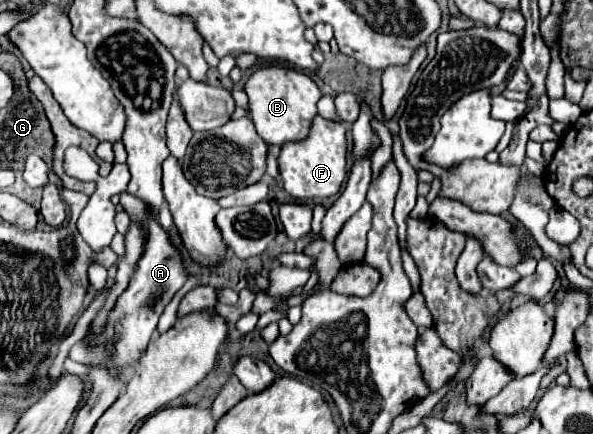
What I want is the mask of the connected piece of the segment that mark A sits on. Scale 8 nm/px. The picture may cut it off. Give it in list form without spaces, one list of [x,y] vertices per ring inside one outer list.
[[[151,220],[147,246],[139,262],[139,270],[135,272],[131,286],[119,296],[119,302],[111,312],[111,322],[107,322],[107,334],[103,334],[103,338],[99,338],[99,346],[95,346],[97,354],[91,354],[91,350],[87,350],[83,342],[77,342],[71,348],[69,358],[81,364],[107,364],[109,368],[115,370],[125,370],[127,366],[135,364],[141,352],[147,348],[147,342],[153,330],[157,328],[157,320],[163,314],[163,308],[171,302],[175,292],[185,282],[187,282],[187,274],[181,262],[181,254],[171,246],[167,232],[155,220]]]

